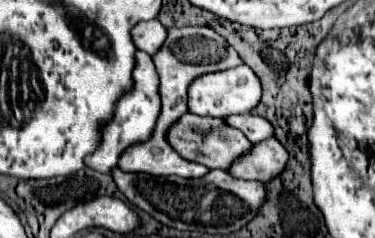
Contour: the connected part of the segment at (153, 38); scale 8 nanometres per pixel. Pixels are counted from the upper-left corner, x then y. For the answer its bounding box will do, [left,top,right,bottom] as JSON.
[132,20,166,56]

